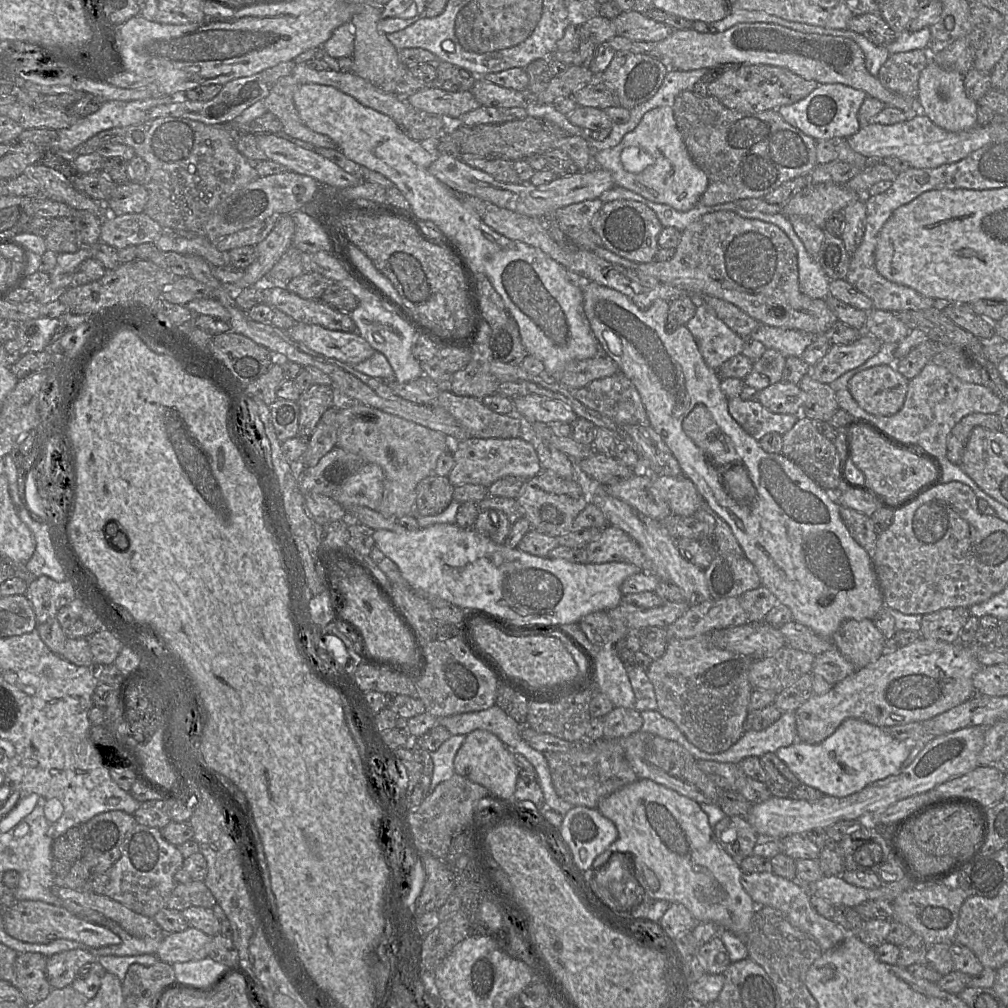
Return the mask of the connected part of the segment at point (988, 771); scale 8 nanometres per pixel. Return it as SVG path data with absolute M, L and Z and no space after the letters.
M979 765L974 770L925 792L931 800L943 797L969 797L988 808L1004 797L1006 772L999 765Z

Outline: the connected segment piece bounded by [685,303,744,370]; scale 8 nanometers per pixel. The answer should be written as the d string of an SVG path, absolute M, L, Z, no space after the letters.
M707 304L697 307L685 326L694 337L705 363L713 370L742 352L744 338L720 320Z

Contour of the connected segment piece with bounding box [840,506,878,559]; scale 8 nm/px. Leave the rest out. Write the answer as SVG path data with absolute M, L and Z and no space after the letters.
M840 506L840 515L853 539L870 555L874 556L878 535L869 515Z

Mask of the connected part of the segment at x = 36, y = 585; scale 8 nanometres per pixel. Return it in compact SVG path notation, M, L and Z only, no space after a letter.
M42 575L28 583L24 595L33 607L37 624L42 624L56 618L58 610L76 598L76 590L69 579L58 582Z

